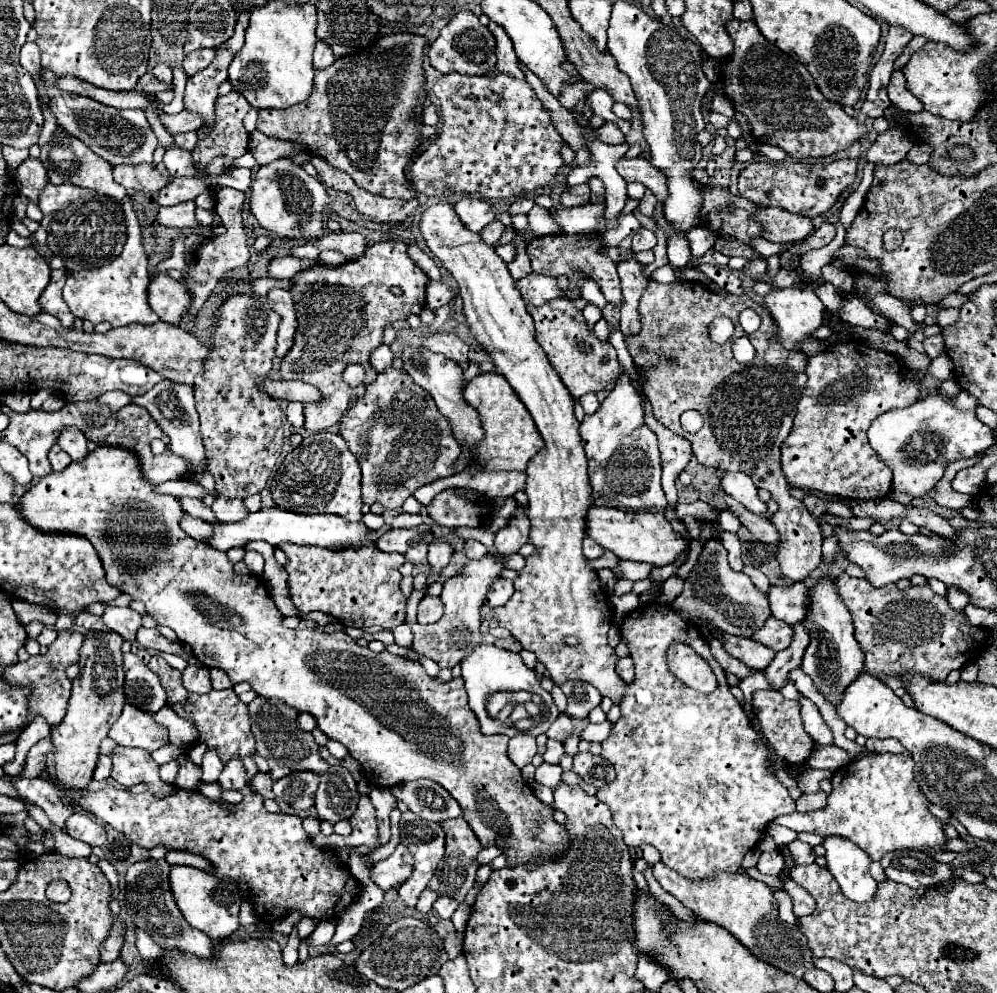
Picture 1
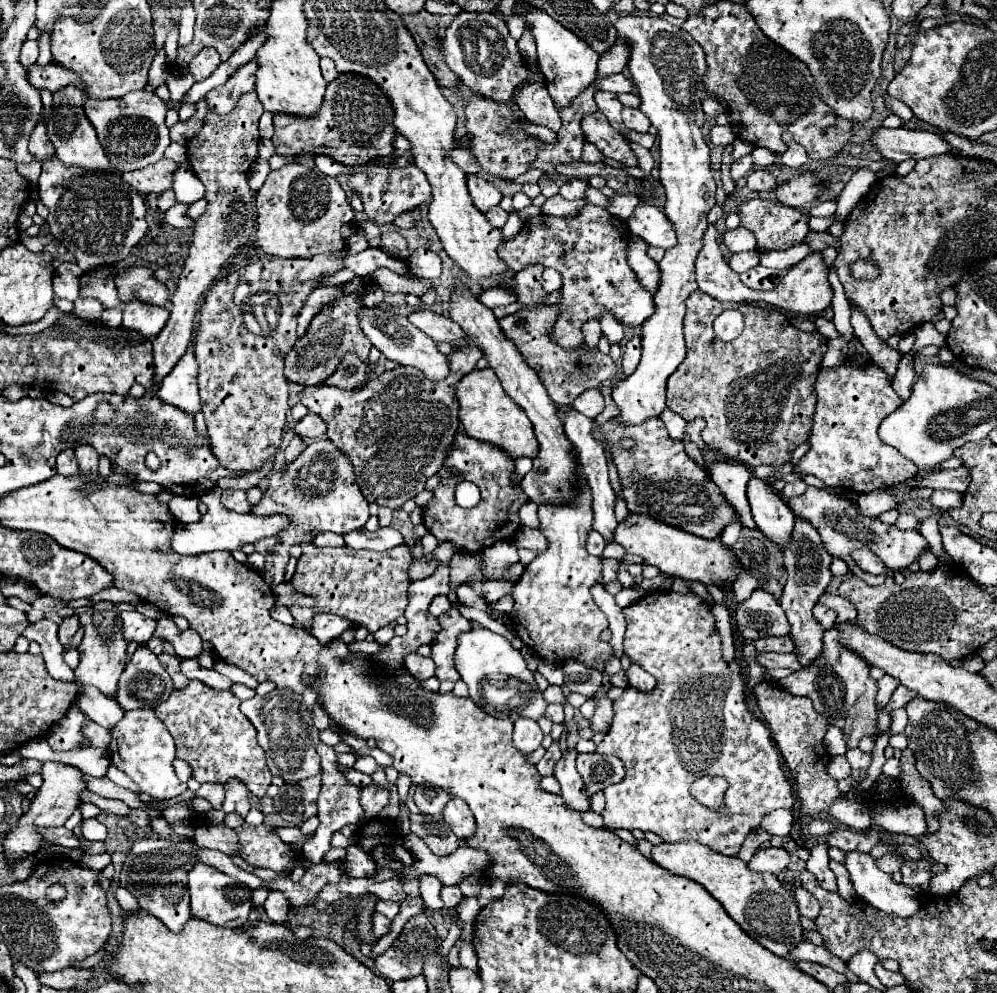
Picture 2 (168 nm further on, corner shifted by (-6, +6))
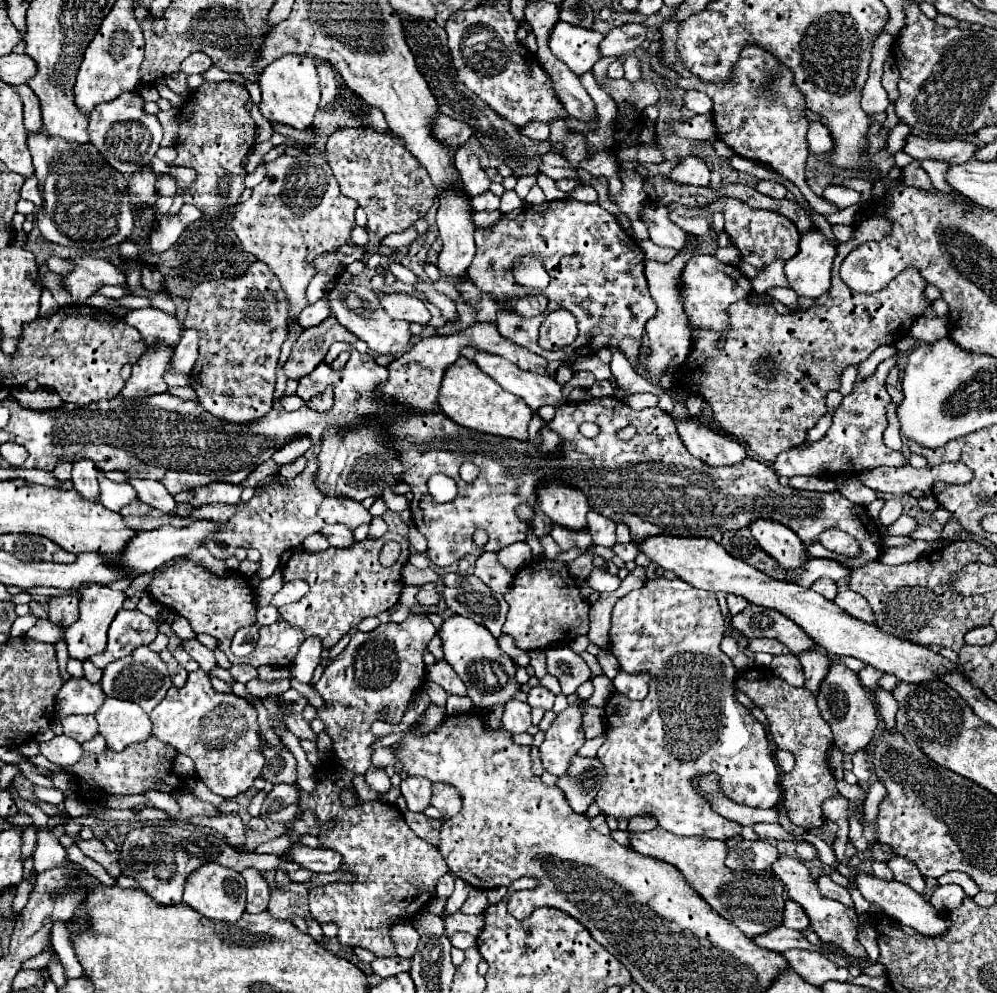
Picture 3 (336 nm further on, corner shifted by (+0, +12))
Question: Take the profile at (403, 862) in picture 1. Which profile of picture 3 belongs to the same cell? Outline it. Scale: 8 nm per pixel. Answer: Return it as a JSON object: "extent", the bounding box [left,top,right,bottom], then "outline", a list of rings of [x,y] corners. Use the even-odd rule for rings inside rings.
{"extent":[290,845,342,873],"outline":[[[306,845],[290,847],[292,861],[300,863],[304,869],[316,871],[316,873],[332,873],[342,869],[342,855],[332,849],[310,849]]]}

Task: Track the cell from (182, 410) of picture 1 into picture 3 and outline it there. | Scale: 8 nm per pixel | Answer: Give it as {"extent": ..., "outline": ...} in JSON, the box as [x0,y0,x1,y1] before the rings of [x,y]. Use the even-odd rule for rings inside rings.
{"extent":[168,329,198,375],"outline":[[[184,329],[182,337],[174,349],[168,371],[188,375],[196,363],[196,357],[198,357],[198,333],[194,329]]]}

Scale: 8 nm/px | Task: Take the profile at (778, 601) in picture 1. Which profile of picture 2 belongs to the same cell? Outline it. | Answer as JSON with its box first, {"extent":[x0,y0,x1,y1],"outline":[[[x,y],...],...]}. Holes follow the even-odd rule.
{"extent":[820,593,858,621],"outline":[[[824,593],[824,595],[820,597],[820,603],[824,603],[826,607],[836,609],[838,621],[856,621],[856,617],[858,617],[854,605],[850,605],[850,603],[848,603],[844,597],[840,597],[840,595],[828,595],[828,593]]]}

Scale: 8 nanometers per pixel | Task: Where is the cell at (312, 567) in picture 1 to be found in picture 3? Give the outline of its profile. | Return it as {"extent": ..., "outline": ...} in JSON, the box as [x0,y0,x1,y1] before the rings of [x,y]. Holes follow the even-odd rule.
{"extent":[280,531,410,647],"outline":[[[388,531],[380,539],[366,539],[346,549],[328,547],[326,551],[320,553],[296,551],[290,557],[288,565],[284,567],[284,581],[306,579],[310,583],[310,591],[298,603],[280,607],[280,615],[286,623],[302,629],[306,637],[318,635],[322,637],[324,647],[332,647],[340,641],[342,635],[358,627],[362,619],[388,611],[398,603],[400,591],[404,587],[400,569],[408,561],[408,557],[410,557],[408,539],[392,531]],[[388,541],[398,541],[402,545],[402,553],[392,567],[382,567],[378,561],[378,553]]]}

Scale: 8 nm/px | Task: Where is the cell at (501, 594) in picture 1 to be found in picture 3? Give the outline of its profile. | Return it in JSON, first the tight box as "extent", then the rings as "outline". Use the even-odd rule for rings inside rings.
{"extent":[442,575,508,637],"outline":[[[470,575],[464,579],[464,585],[460,589],[444,589],[442,599],[446,601],[448,609],[470,617],[476,623],[484,625],[494,637],[500,637],[502,625],[506,621],[508,605],[502,595],[494,593],[486,583],[482,583],[478,577]]]}

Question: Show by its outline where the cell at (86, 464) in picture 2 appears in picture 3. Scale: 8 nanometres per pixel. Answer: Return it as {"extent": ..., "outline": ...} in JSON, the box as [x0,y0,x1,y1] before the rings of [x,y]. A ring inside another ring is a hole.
{"extent":[72,459,100,501],"outline":[[[80,459],[74,463],[72,469],[72,481],[74,481],[74,489],[78,493],[82,493],[86,499],[90,501],[98,501],[100,493],[98,493],[98,481],[96,481],[96,465],[90,459]]]}

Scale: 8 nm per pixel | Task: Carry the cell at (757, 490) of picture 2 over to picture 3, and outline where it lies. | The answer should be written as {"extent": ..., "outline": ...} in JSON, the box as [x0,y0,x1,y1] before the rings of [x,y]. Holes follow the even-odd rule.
{"extent":[750,519,806,569],"outline":[[[754,519],[750,523],[750,531],[758,545],[768,555],[772,555],[784,569],[798,567],[806,557],[806,547],[798,539],[798,535],[790,527],[774,519]]]}

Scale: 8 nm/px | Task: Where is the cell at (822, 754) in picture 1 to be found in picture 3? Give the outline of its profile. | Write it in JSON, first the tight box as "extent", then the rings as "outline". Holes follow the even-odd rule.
{"extent":[816,657,878,755],"outline":[[[836,657],[830,667],[828,667],[828,673],[826,677],[822,679],[820,683],[820,689],[816,693],[816,699],[818,699],[818,709],[820,709],[820,715],[822,719],[832,727],[832,733],[834,733],[834,745],[844,753],[844,755],[850,755],[858,749],[864,749],[872,737],[874,737],[874,731],[876,731],[876,725],[878,725],[878,713],[876,713],[876,705],[872,703],[868,691],[860,685],[860,679],[858,675],[848,669],[840,657]]]}

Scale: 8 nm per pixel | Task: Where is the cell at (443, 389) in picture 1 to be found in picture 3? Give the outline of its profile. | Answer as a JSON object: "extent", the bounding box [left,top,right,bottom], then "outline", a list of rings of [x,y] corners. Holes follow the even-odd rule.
{"extent":[328,285,412,357],"outline":[[[336,285],[328,291],[328,297],[330,297],[330,309],[332,309],[334,317],[340,321],[340,325],[346,327],[348,331],[352,331],[354,335],[358,335],[362,341],[366,341],[372,353],[400,357],[408,349],[408,343],[412,341],[410,323],[400,321],[400,319],[390,319],[390,315],[382,309],[382,305],[372,289],[362,287],[362,285],[348,285],[348,287]]]}

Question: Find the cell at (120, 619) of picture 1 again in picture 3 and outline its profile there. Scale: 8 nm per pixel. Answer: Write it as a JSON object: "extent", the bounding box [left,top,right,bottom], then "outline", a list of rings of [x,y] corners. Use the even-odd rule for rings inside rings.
{"extent":[90,609,158,669],"outline":[[[120,609],[110,625],[106,651],[90,657],[90,661],[96,667],[104,669],[108,663],[130,655],[136,647],[148,645],[156,635],[158,635],[156,623],[148,619],[148,615],[142,615],[142,611],[138,609],[134,611]]]}

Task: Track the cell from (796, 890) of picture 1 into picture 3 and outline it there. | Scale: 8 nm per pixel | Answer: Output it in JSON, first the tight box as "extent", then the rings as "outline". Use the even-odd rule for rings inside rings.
{"extent":[784,899,810,931],"outline":[[[786,899],[784,925],[790,929],[796,929],[796,931],[802,931],[810,925],[810,919],[806,919],[806,911],[802,911],[802,907],[798,903],[794,903],[792,899]]]}

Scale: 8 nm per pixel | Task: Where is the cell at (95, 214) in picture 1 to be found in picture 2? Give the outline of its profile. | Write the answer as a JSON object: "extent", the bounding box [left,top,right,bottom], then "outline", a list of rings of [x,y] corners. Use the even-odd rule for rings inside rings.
{"extent":[38,157,146,271],"outline":[[[56,157],[42,161],[42,173],[38,179],[38,193],[40,201],[48,207],[48,227],[50,233],[56,241],[60,241],[68,253],[72,253],[78,261],[78,267],[82,271],[96,269],[100,265],[114,265],[122,259],[126,259],[132,251],[134,245],[142,241],[146,235],[146,205],[142,195],[130,187],[120,173],[116,171],[90,171],[90,169],[80,169],[76,165],[64,165]]]}

